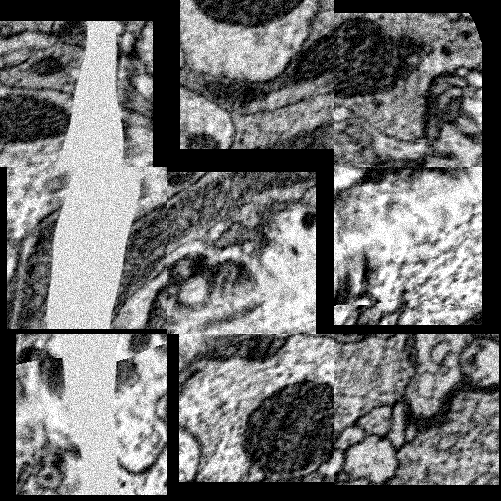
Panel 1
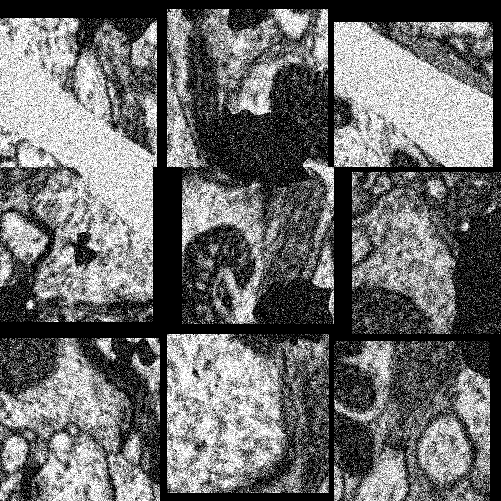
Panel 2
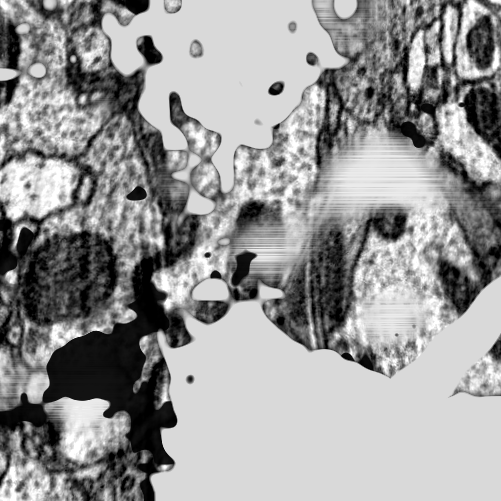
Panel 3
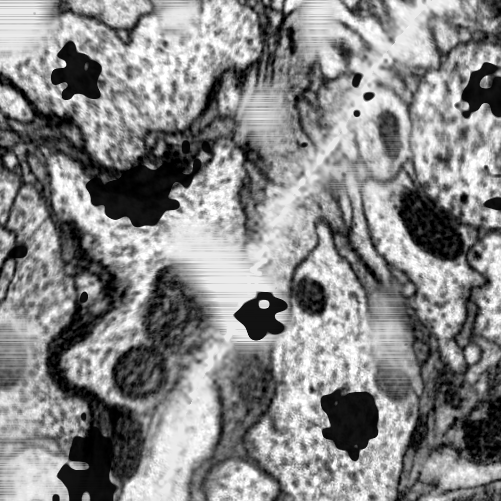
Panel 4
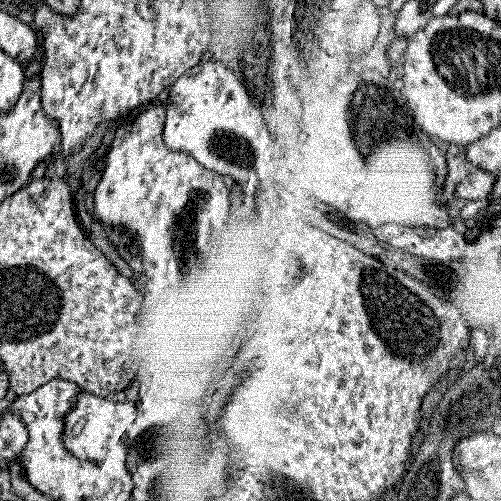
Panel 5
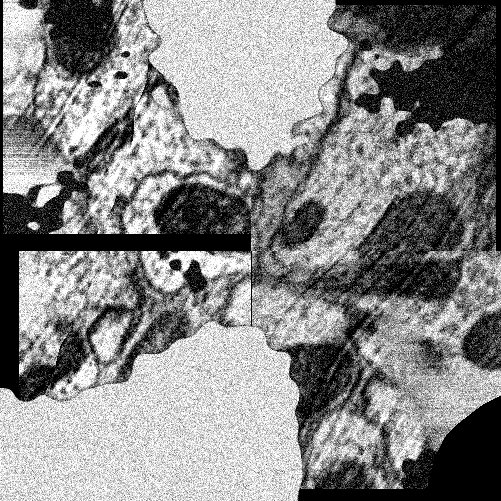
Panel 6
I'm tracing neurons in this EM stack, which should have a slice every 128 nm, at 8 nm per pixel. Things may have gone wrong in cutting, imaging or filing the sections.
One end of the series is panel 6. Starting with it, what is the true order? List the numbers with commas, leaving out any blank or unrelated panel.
6, 5, 1, 2, 3, 4

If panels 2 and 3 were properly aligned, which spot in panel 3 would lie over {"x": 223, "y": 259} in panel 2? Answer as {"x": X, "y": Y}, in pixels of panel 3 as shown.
{"x": 257, "y": 219}

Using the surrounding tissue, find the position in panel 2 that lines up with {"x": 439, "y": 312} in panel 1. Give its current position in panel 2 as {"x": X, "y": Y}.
{"x": 48, "y": 283}

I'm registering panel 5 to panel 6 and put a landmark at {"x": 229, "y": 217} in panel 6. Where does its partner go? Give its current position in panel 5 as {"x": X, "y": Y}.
{"x": 247, "y": 164}

